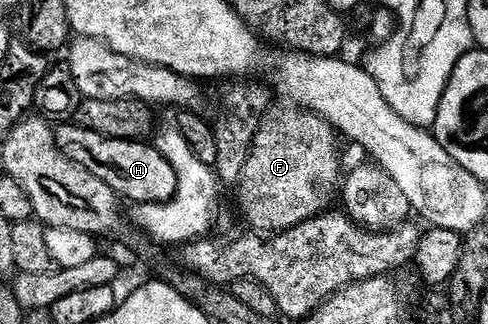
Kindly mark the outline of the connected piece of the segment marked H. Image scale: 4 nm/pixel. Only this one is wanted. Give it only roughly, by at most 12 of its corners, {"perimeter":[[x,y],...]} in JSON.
{"perimeter":[[76,123],[63,153],[137,205],[167,203],[176,170],[152,144]]}

